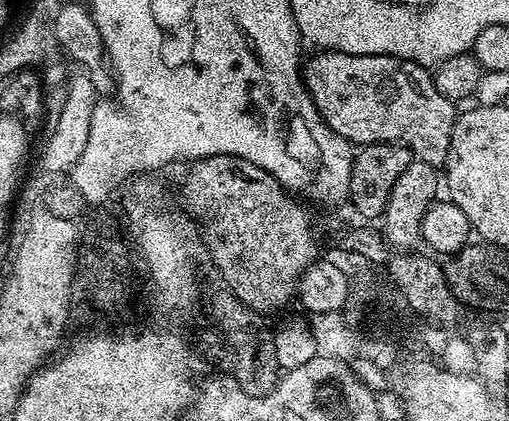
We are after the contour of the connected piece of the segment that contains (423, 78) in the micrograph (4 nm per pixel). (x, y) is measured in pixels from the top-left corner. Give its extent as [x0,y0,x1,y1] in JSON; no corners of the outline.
[302,51,459,164]

